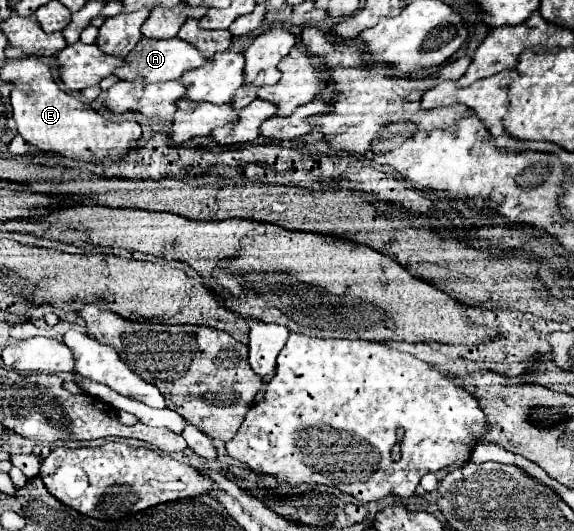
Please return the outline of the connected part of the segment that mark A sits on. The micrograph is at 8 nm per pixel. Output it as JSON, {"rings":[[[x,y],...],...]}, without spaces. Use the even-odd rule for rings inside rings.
{"rings":[[[174,37],[174,39],[142,39],[128,55],[126,55],[126,63],[122,67],[118,67],[114,71],[114,75],[118,75],[120,79],[128,79],[128,81],[140,81],[140,83],[160,83],[160,81],[172,81],[172,79],[180,79],[184,71],[190,69],[198,69],[200,65],[206,65],[208,59],[196,49],[192,47],[188,41]]]}

